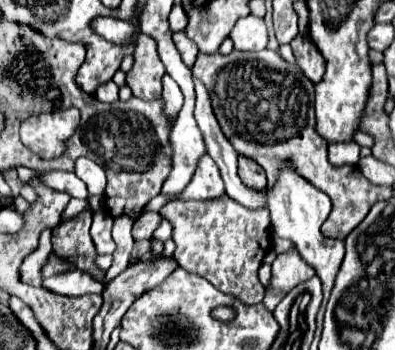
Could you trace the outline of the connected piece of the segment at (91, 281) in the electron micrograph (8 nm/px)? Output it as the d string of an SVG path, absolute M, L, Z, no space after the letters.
M71 269L71 271L59 273L59 275L51 275L43 281L43 287L47 287L53 293L69 295L69 297L103 291L103 283L97 281L95 277L91 277L89 273L83 273L81 269Z

